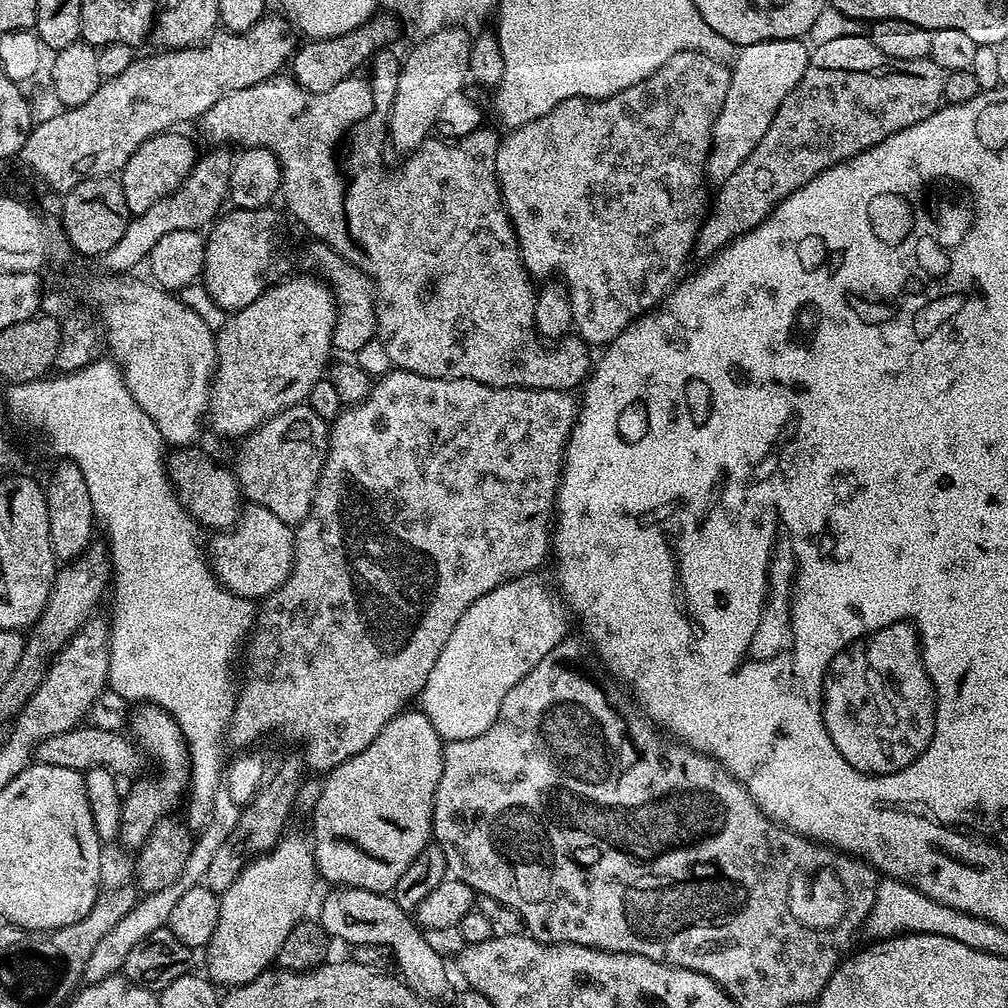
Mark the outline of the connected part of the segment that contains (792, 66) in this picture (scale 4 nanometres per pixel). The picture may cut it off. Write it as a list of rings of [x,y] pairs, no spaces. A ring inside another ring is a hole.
[[[800,38],[770,39],[743,45],[735,55],[729,75],[726,100],[712,127],[712,148],[708,153],[707,177],[722,182],[742,164],[770,128],[777,108],[802,80],[811,49]]]

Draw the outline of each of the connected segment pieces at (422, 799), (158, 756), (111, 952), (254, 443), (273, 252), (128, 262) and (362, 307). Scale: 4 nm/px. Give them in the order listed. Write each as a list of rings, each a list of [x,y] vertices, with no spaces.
[[[405,710],[386,722],[378,738],[374,738],[366,750],[347,758],[346,762],[323,777],[324,785],[312,812],[311,836],[316,870],[321,881],[329,880],[329,885],[341,888],[391,893],[406,866],[410,866],[410,862],[414,862],[414,858],[418,858],[418,854],[432,840],[432,807],[438,778],[442,774],[444,749],[430,718],[423,711],[412,711]]]
[[[141,703],[137,708],[140,709],[137,712],[135,709],[130,716],[130,729],[132,728],[133,732],[131,735],[135,743],[149,757],[152,755],[160,763],[160,777],[157,780],[137,779],[135,781],[137,784],[123,797],[120,805],[118,840],[125,849],[129,850],[143,848],[146,838],[154,830],[158,821],[165,819],[166,814],[175,813],[172,811],[179,804],[181,807],[188,790],[188,743],[184,740],[180,727],[174,722],[172,716],[154,704]]]
[[[221,788],[215,794],[214,807],[210,816],[210,821],[202,828],[197,836],[193,839],[191,853],[186,858],[186,865],[182,866],[181,873],[174,880],[172,885],[169,885],[163,890],[147,893],[140,899],[137,899],[130,913],[117,923],[109,933],[98,941],[91,951],[90,958],[86,962],[86,970],[84,971],[84,980],[87,983],[101,981],[102,978],[117,975],[125,964],[125,960],[131,950],[138,942],[142,942],[143,938],[152,934],[155,930],[163,928],[167,925],[170,918],[170,913],[174,910],[175,903],[179,898],[182,898],[187,891],[192,890],[194,886],[203,883],[207,867],[210,866],[211,859],[217,854],[218,849],[225,842],[226,838],[233,833],[234,826],[238,824],[240,817],[240,809],[238,805],[232,801],[229,792],[225,788]]]
[[[307,403],[295,404],[248,433],[236,460],[234,475],[240,491],[251,503],[262,506],[283,524],[295,526],[308,517],[316,483],[328,454],[329,421],[318,418]]]
[[[272,206],[233,207],[232,212],[225,211],[207,233],[202,283],[210,298],[214,298],[225,313],[250,306],[250,302],[257,300],[267,288],[279,284],[289,275],[288,260],[284,257],[284,224],[274,209]]]
[[[216,146],[199,157],[196,165],[190,170],[190,174],[174,190],[171,196],[154,202],[149,210],[133,215],[127,224],[126,232],[118,240],[117,245],[112,246],[100,258],[104,270],[110,274],[124,274],[133,271],[132,268],[147,259],[159,238],[166,234],[172,234],[174,230],[201,231],[209,227],[217,217],[217,214],[225,207],[228,200],[228,187],[230,186],[230,170],[232,169],[233,153],[227,147]]]
[[[312,242],[308,248],[308,256],[312,259],[313,266],[317,268],[315,271],[331,288],[332,297],[336,300],[338,311],[332,335],[332,347],[337,353],[355,354],[376,336],[376,298],[372,281],[361,268],[342,258],[323,242]]]

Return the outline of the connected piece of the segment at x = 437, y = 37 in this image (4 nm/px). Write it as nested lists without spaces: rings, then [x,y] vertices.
[[[437,27],[431,35],[425,35],[420,41],[421,44],[409,50],[400,68],[400,77],[395,77],[392,106],[386,125],[386,136],[391,147],[393,144],[403,154],[415,152],[429,139],[430,133],[437,127],[439,111],[445,99],[461,91],[465,87],[464,82],[469,79],[468,63],[473,41],[463,27]]]

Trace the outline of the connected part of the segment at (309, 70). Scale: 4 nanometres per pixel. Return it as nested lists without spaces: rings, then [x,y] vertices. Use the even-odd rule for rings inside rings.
[[[376,14],[364,25],[350,30],[340,37],[326,37],[324,39],[309,39],[304,45],[295,49],[290,60],[290,75],[297,80],[307,92],[325,92],[334,90],[338,82],[354,74],[359,67],[366,64],[371,56],[377,55],[392,40],[396,32],[396,16],[392,14]]]

